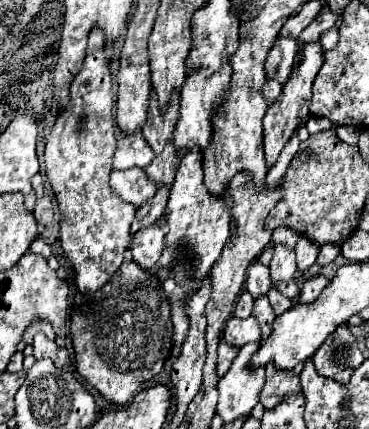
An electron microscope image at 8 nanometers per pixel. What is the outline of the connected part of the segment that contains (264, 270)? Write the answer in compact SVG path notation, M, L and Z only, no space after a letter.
M260 261L252 263L252 269L248 269L248 279L246 279L246 289L248 293L258 299L262 295L266 295L272 287L272 279L270 279L270 269L266 265L262 265Z

